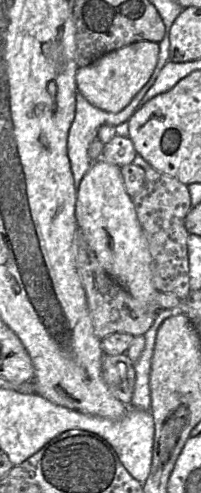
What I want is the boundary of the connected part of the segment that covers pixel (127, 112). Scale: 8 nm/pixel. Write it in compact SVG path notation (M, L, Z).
M154 78L148 82L134 96L131 102L118 113L105 112L87 101L80 93L76 96L76 111L70 127L67 142L68 158L77 191L84 175L92 165L89 158L89 147L98 136L98 130L103 125L118 126L127 122L138 109L138 100L148 90Z

